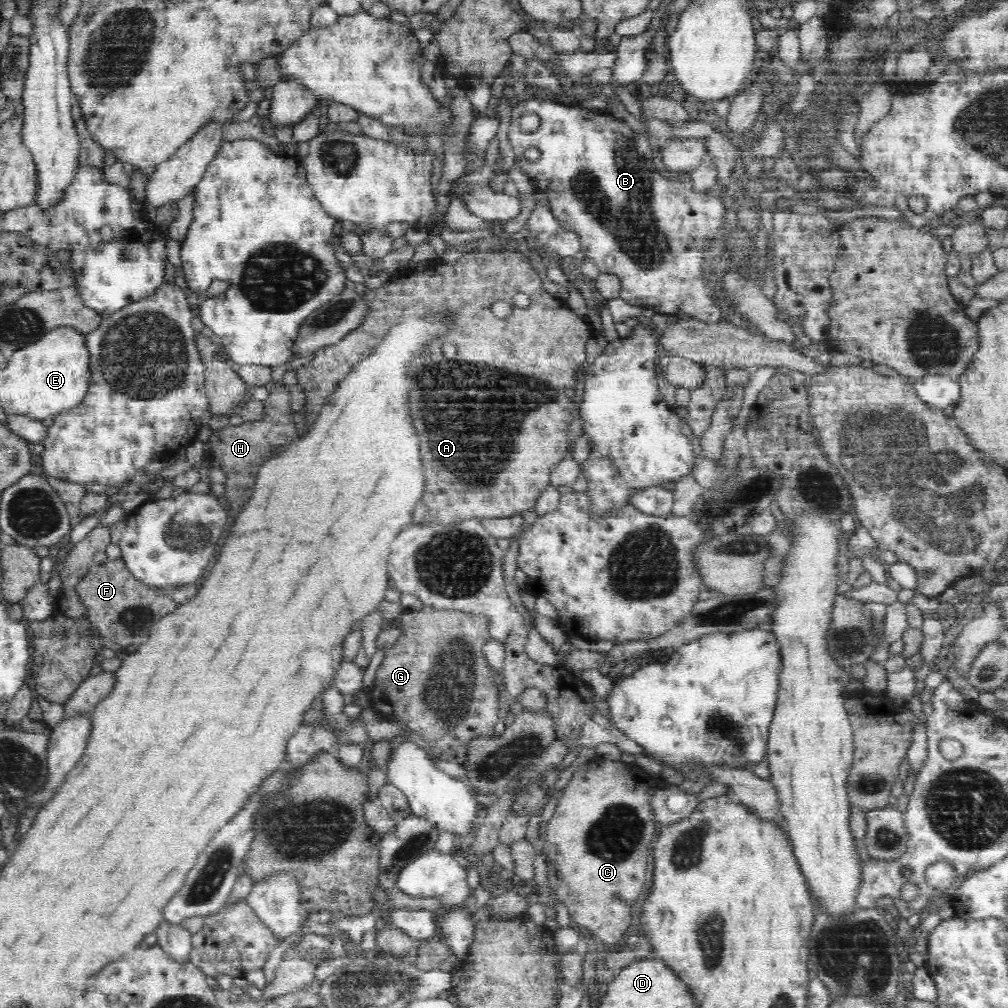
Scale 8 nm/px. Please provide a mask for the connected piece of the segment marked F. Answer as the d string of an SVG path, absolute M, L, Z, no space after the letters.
M122 558L107 559L101 565L90 566L73 588L88 611L91 626L103 642L112 642L122 647L146 643L155 624L178 608L178 603L167 590L151 587L134 577Z

